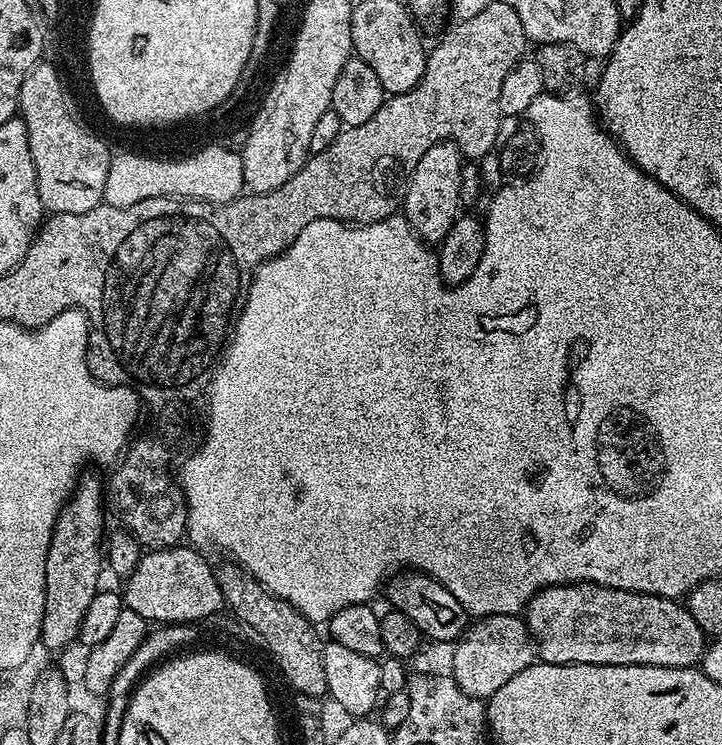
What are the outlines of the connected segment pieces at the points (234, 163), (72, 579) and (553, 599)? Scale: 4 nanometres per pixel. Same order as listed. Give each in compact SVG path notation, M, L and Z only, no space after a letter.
M213 147L208 156L185 155L185 160L155 160L152 156L139 156L136 152L113 155L112 165L106 174L103 203L125 208L155 196L195 198L206 204L224 204L235 200L245 191L242 162L235 151Z
M81 475L52 528L50 550L46 554L44 613L39 639L39 643L45 644L52 652L79 637L82 618L86 618L86 609L101 587L102 541L106 536L104 508L106 512L106 492L102 480L96 476Z
M555 584L528 601L522 613L541 664L649 664L667 668L696 668L706 647L704 632L683 603L667 596L651 596L607 588L601 584Z

